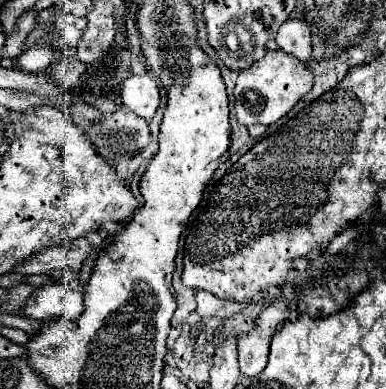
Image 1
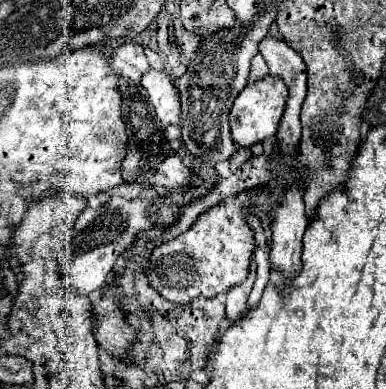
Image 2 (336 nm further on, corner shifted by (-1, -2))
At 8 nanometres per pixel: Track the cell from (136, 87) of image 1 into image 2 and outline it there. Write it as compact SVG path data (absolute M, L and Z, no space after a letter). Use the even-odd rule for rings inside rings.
M150 70L142 78L142 86L146 88L150 102L154 104L158 118L164 124L178 124L180 122L180 98L170 76L162 70Z

